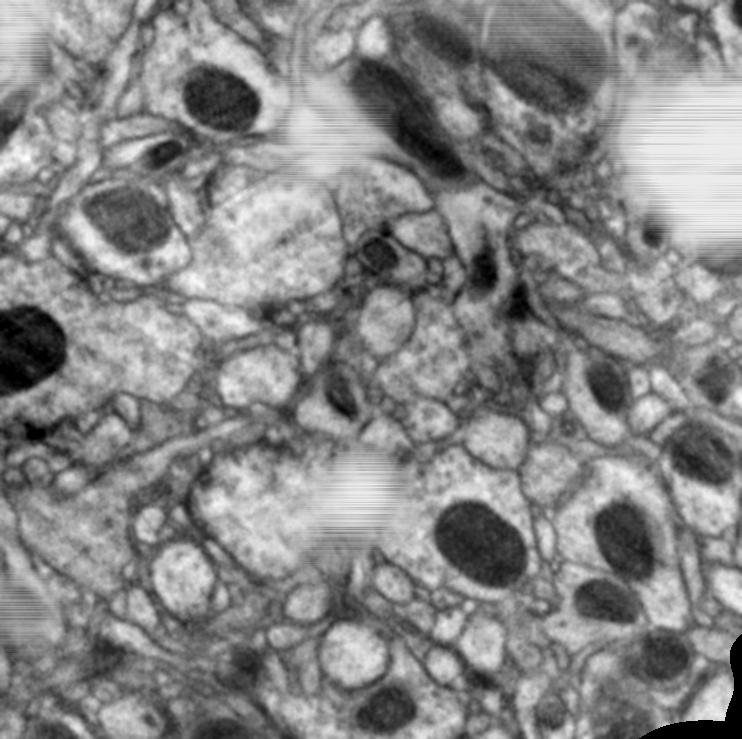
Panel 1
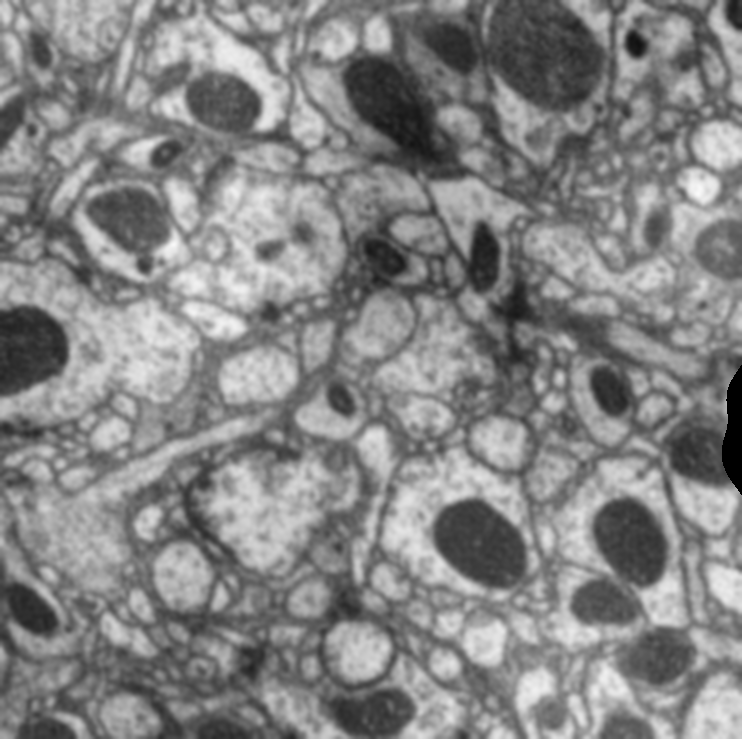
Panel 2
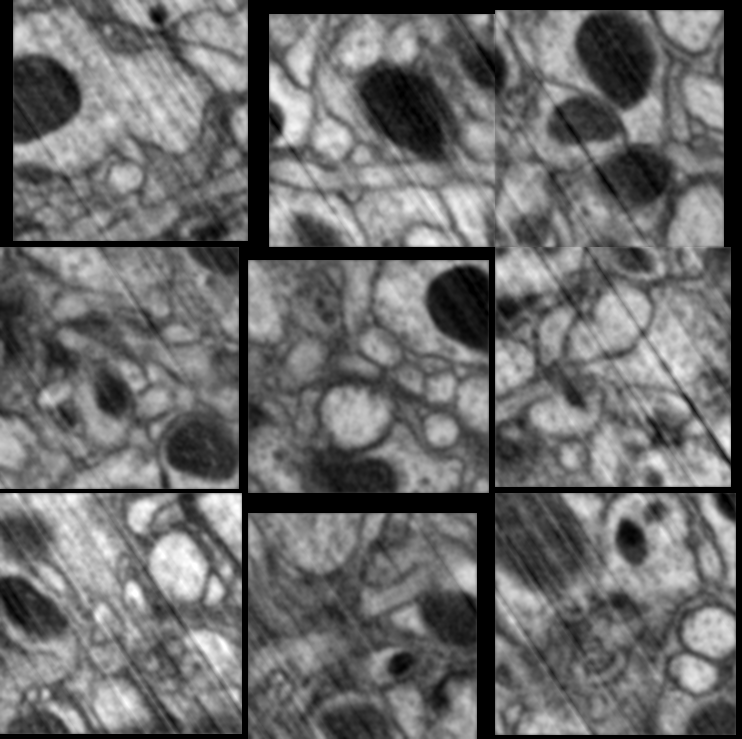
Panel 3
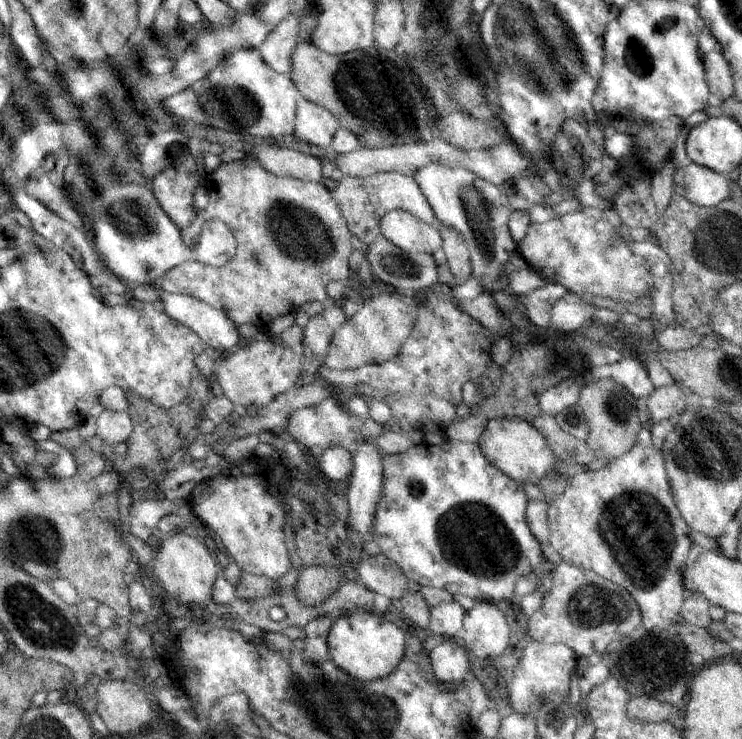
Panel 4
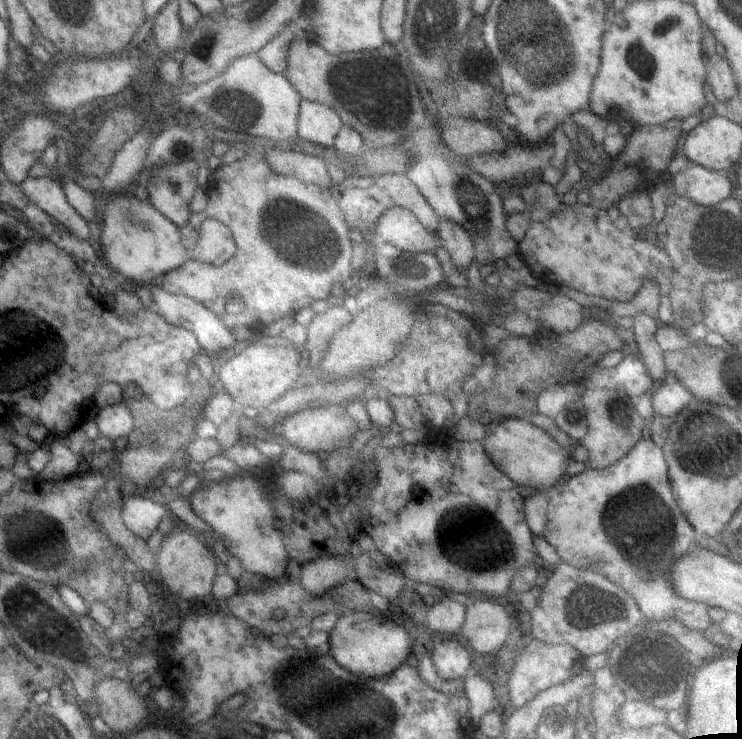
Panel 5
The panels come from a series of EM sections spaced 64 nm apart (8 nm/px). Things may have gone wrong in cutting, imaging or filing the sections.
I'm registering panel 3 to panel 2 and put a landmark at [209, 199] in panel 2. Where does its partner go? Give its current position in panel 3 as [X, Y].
[438, 711]

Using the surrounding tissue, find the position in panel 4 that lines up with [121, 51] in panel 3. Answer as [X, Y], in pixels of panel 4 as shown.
[109, 303]

